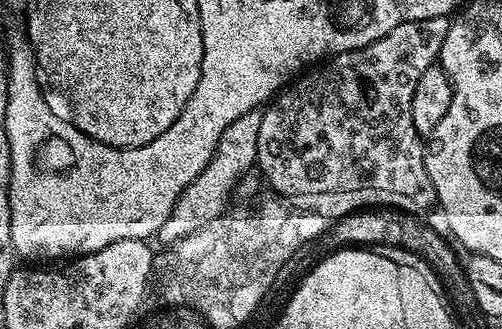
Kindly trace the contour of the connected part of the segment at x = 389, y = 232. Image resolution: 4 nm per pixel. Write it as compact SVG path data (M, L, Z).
M363 209L355 214L346 215L338 220L321 236L320 243L330 247L326 249L350 249L355 245L378 245L374 243L399 243L406 251L411 251L414 255L419 255L426 263L431 263L432 266L438 267L438 275L446 282L446 287L450 291L455 291L458 295L466 295L468 288L466 285L466 272L463 264L458 263L458 259L454 256L455 248L445 243L436 232L430 227L425 227L425 222L419 221L415 216L407 215L397 209Z

